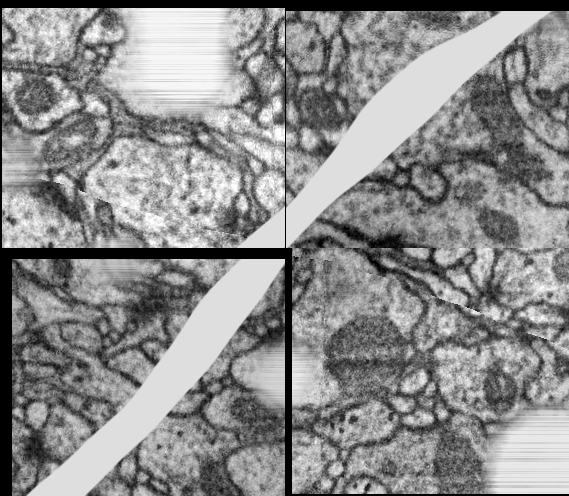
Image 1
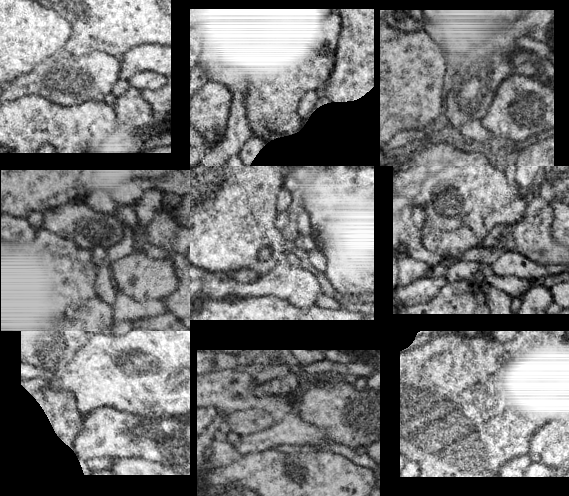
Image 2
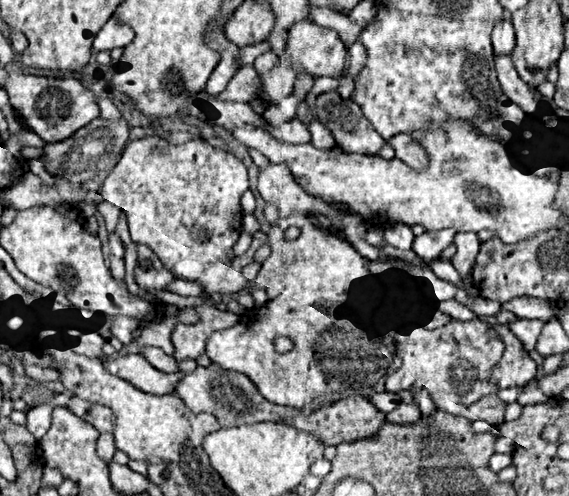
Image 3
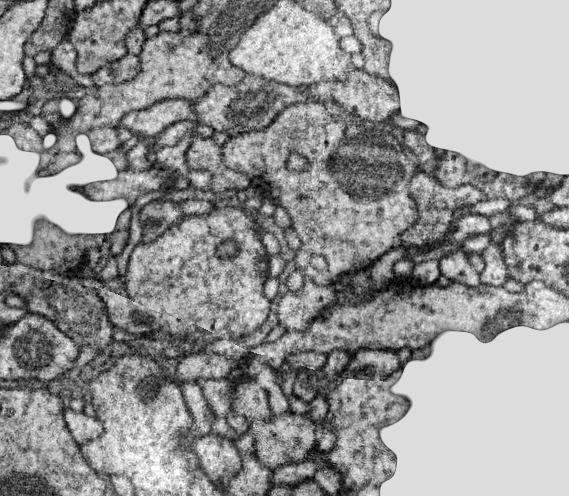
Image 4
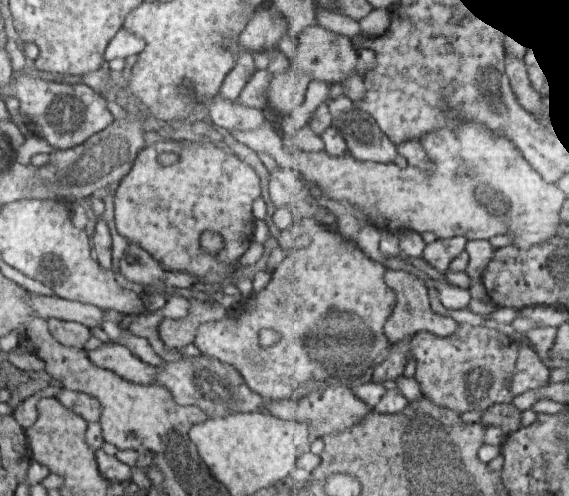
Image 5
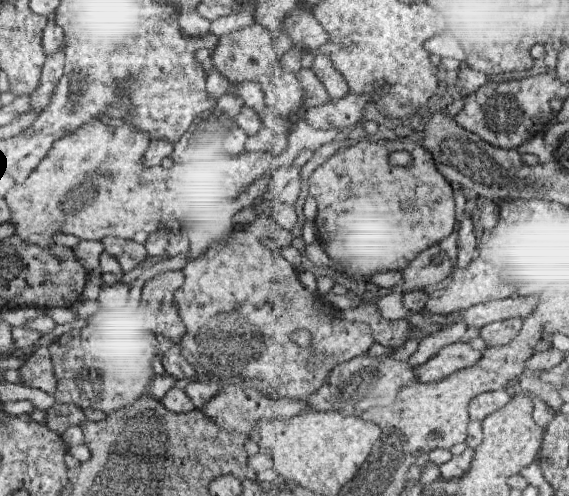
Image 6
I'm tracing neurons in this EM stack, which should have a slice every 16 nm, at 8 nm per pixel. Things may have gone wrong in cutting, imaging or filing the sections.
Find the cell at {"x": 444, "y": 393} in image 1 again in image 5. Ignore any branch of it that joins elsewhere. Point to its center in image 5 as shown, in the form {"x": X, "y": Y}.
{"x": 470, "y": 372}

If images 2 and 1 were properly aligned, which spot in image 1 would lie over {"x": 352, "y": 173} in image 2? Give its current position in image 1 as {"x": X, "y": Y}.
{"x": 198, "y": 270}

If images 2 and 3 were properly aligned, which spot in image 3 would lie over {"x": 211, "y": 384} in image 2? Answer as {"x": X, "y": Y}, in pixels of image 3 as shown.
{"x": 100, "y": 393}

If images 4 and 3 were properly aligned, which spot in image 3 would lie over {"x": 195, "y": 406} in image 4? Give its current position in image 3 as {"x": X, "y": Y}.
{"x": 222, "y": 70}

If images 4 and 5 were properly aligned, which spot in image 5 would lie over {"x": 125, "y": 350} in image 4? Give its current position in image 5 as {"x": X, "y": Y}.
{"x": 157, "y": 125}

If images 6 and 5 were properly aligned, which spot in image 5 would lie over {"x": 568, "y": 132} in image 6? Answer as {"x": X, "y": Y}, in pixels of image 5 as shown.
{"x": 0, "y": 132}

